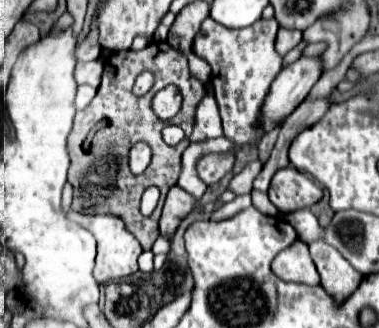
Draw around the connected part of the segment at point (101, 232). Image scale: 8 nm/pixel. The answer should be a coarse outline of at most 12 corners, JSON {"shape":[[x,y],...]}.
{"shape":[[115,215],[67,217],[97,241],[97,283],[137,271],[139,241]]}

